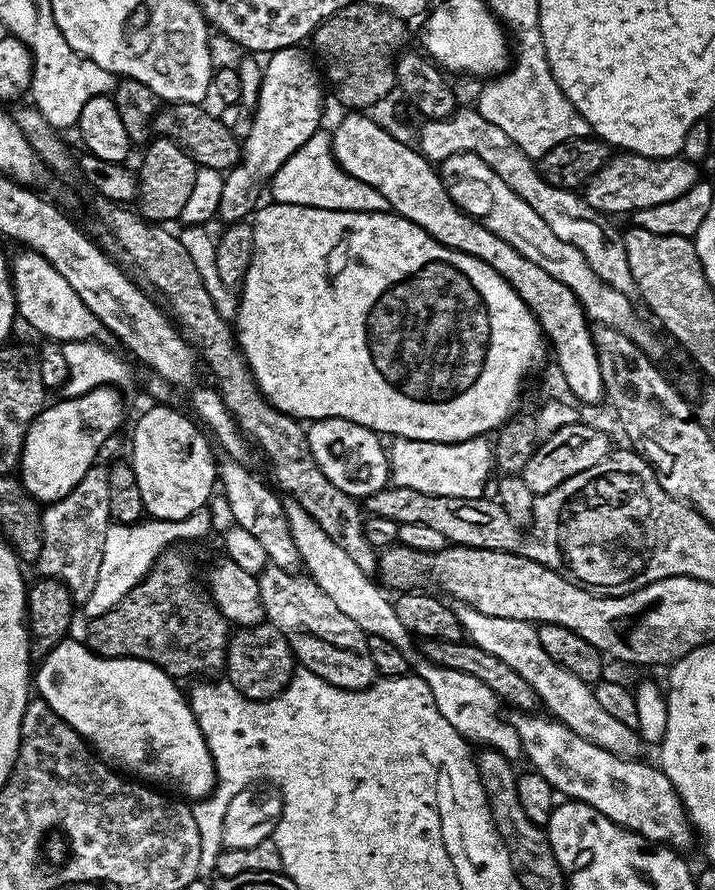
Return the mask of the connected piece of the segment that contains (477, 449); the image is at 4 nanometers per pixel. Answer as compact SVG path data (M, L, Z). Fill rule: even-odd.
M485 437L457 444L393 439L390 444L390 480L397 488L438 490L442 496L483 497L484 479L494 468L494 448Z

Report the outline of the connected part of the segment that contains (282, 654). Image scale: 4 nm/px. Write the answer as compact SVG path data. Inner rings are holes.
M261 622L249 628L240 626L228 637L226 679L246 698L251 700L274 698L290 682L292 673L297 667L298 661L292 654L290 642L286 642L278 626L267 622Z

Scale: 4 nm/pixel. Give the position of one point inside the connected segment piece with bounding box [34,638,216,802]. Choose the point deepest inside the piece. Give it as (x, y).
(131, 713)

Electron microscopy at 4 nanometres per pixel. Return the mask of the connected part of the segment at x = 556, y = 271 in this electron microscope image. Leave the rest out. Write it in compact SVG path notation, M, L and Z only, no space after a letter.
M450 154L445 160L439 161L438 171L450 198L467 216L486 226L486 230L498 234L498 238L510 242L510 246L514 246L518 254L530 258L534 266L542 266L546 274L551 274L553 278L558 278L558 282L570 286L570 290L574 290L578 302L584 307L589 321L626 334L647 356L659 357L664 346L638 318L632 304L633 299L614 290L614 286L606 286L606 282L602 282L602 278L598 278L594 270L590 270L590 262L586 262L584 255L574 250L570 242L562 242L558 234L554 234L554 230L550 230L550 226L546 226L546 222L542 222L542 218L534 214L534 209L526 206L526 202L522 202L522 198L518 198L518 194L514 194L514 190L510 190L510 186L506 186L506 182L502 182L498 174L494 174L494 170L490 170L490 166L486 166L486 162L478 158L478 154Z

